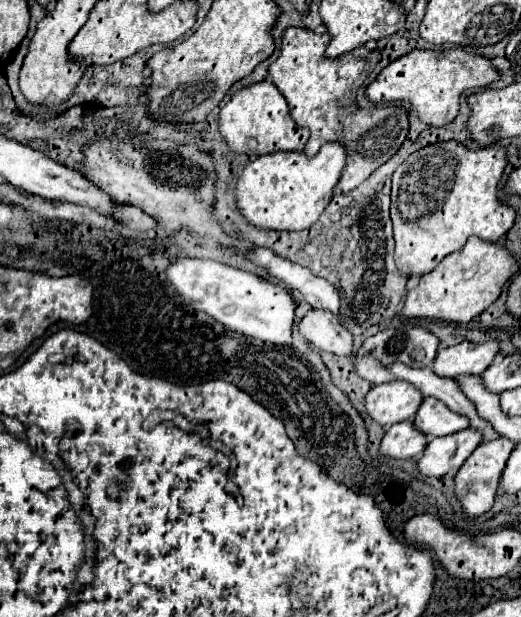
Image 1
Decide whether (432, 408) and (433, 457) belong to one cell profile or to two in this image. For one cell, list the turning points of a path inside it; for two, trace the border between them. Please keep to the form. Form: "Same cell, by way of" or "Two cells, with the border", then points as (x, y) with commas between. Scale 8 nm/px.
Two cells, with the border (429, 439), (434, 439), (440, 436), (447, 436), (448, 434), (455, 434), (456, 432), (460, 432), (460, 430), (465, 430), (466, 428), (470, 427)

